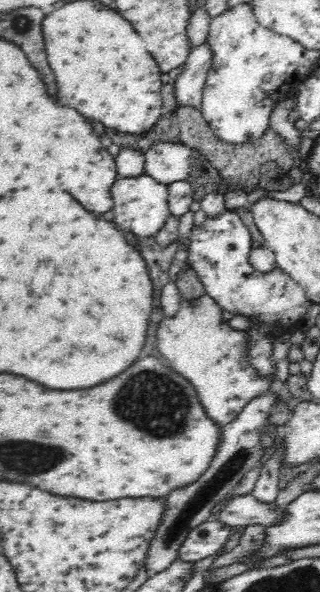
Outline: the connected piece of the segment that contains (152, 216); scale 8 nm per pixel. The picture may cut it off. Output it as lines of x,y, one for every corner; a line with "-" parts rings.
144,171
135,176
118,176
112,184
114,198
112,209
116,222
136,237
154,236
158,229
164,227
169,210
169,191
165,183
158,181
153,175

